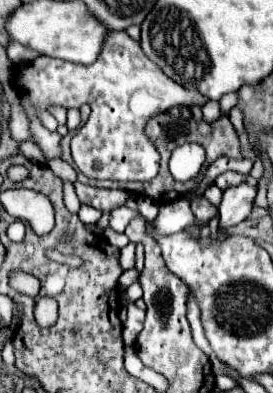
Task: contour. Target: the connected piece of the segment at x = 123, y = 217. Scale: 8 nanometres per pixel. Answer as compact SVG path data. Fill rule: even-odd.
M117 207L117 209L111 211L109 227L111 227L113 231L117 231L117 233L123 233L125 227L127 227L127 223L129 223L135 215L139 215L139 213L133 211L133 209L129 209L129 207Z

